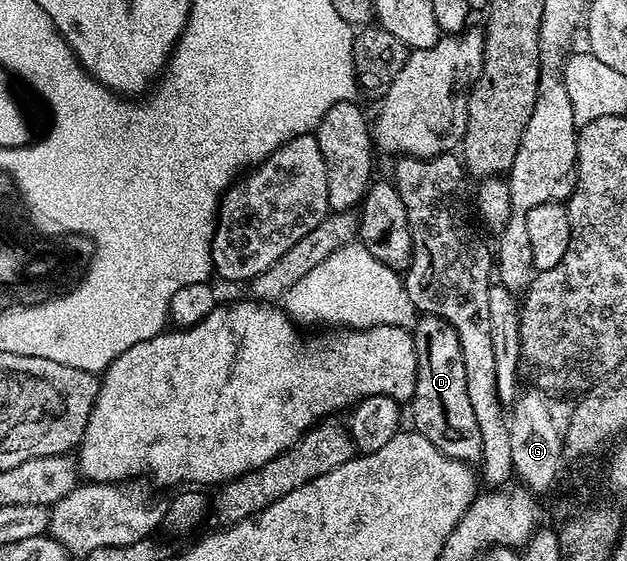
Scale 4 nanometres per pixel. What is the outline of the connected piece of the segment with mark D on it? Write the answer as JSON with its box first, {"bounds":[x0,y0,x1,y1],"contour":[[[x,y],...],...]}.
{"bounds":[410,316,482,463],"contour":[[[424,316],[411,327],[418,356],[418,376],[410,403],[415,433],[426,436],[434,448],[462,462],[475,463],[481,457],[482,435],[478,419],[466,393],[466,364],[462,364],[462,344],[458,332],[446,320]]]}

